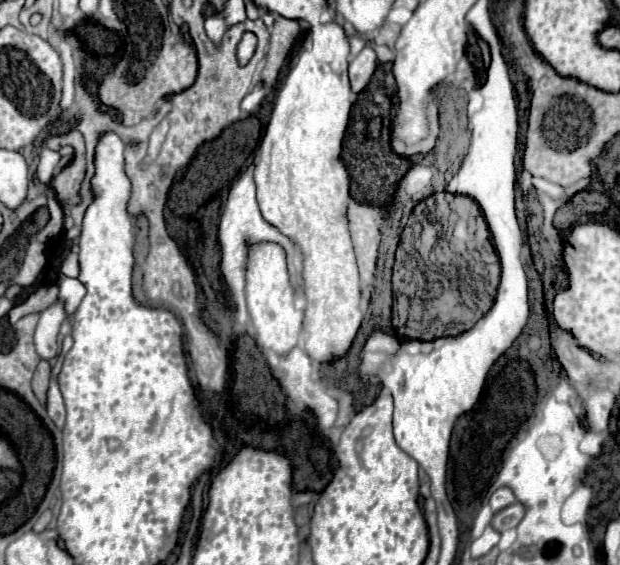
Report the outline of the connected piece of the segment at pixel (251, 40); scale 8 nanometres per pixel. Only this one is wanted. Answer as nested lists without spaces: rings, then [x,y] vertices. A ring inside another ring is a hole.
[[[245,33],[243,35],[243,39],[241,39],[239,47],[237,47],[237,55],[239,55],[239,63],[241,65],[245,65],[251,59],[251,55],[255,51],[255,43],[257,43],[257,39],[255,39],[253,33]]]

